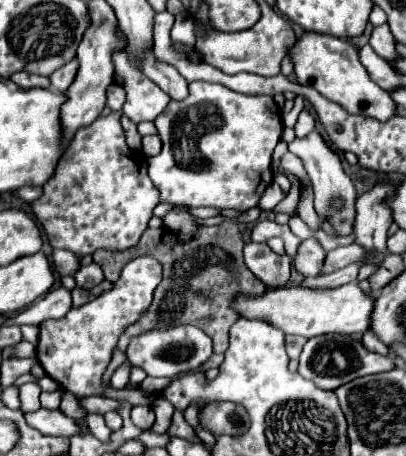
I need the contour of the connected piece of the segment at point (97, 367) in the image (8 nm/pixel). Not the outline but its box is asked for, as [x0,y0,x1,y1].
[37,256,161,406]

